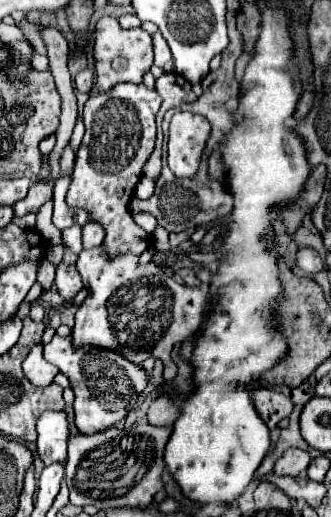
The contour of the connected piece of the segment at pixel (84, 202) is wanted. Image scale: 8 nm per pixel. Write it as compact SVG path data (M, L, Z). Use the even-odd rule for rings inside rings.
M117 83L111 91L91 95L85 103L85 137L77 149L77 163L65 201L69 207L83 207L91 221L105 229L103 247L111 257L127 251L141 255L153 245L151 235L133 221L129 203L155 145L159 107L161 95L143 83Z

